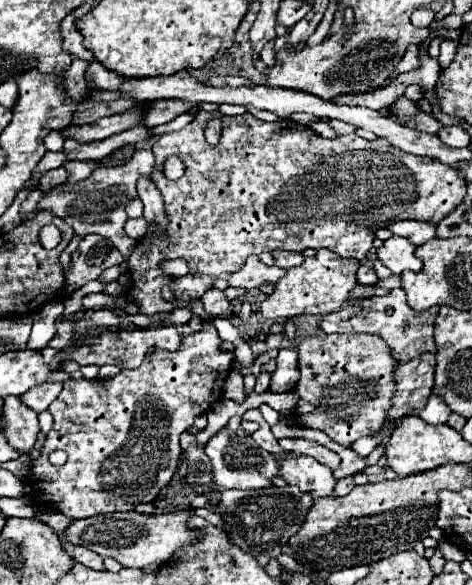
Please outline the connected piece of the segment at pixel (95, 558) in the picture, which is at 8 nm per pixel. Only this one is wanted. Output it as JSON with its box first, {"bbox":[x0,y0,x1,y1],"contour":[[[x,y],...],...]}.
{"bbox":[70,545,104,569],"contour":[[[72,545],[70,551],[72,551],[72,557],[74,557],[76,563],[82,563],[82,565],[92,567],[92,569],[104,569],[102,557],[100,557],[98,553],[92,553],[92,551],[84,549],[82,545],[80,545],[80,547],[78,547],[78,545]]]}

